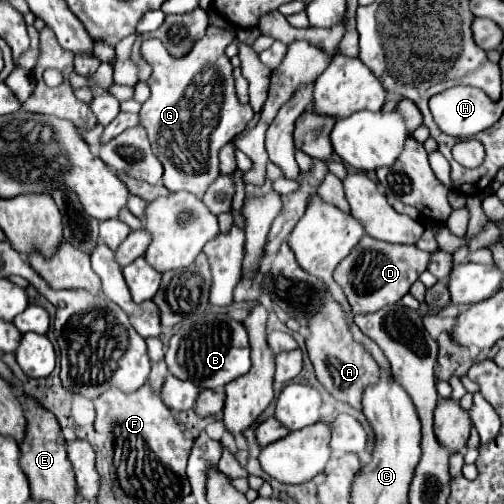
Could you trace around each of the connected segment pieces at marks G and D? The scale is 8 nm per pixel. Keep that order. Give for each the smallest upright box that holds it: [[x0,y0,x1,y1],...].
[[141,26,253,198],[335,236,429,314]]

